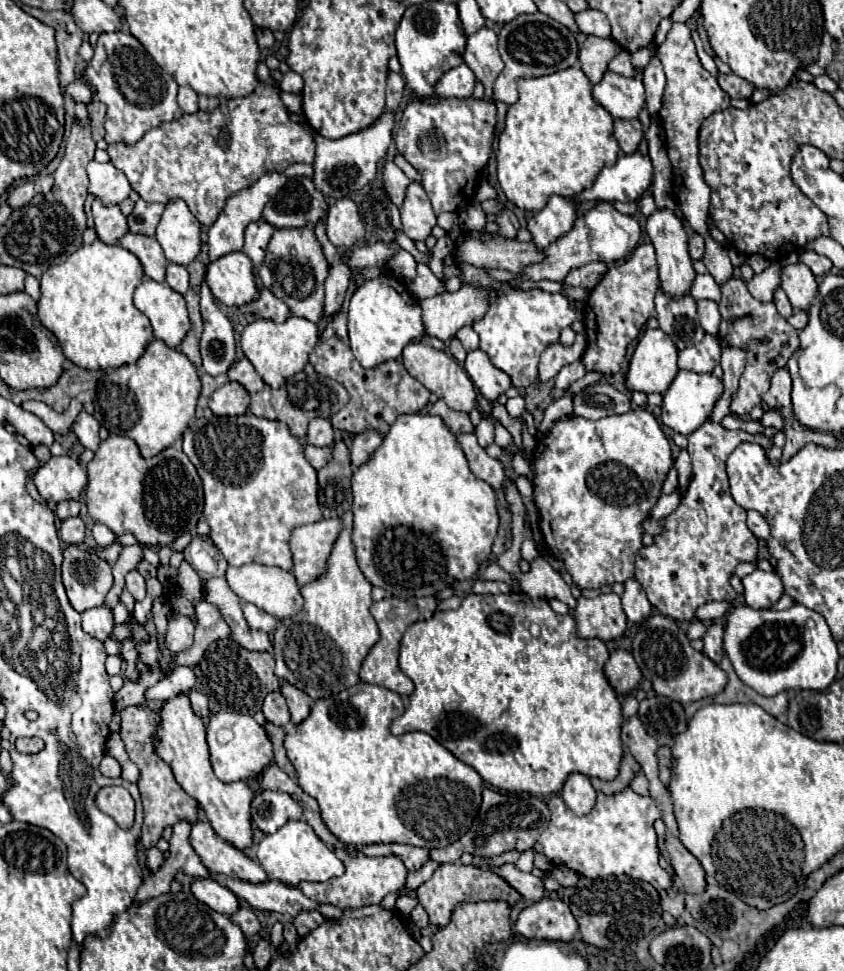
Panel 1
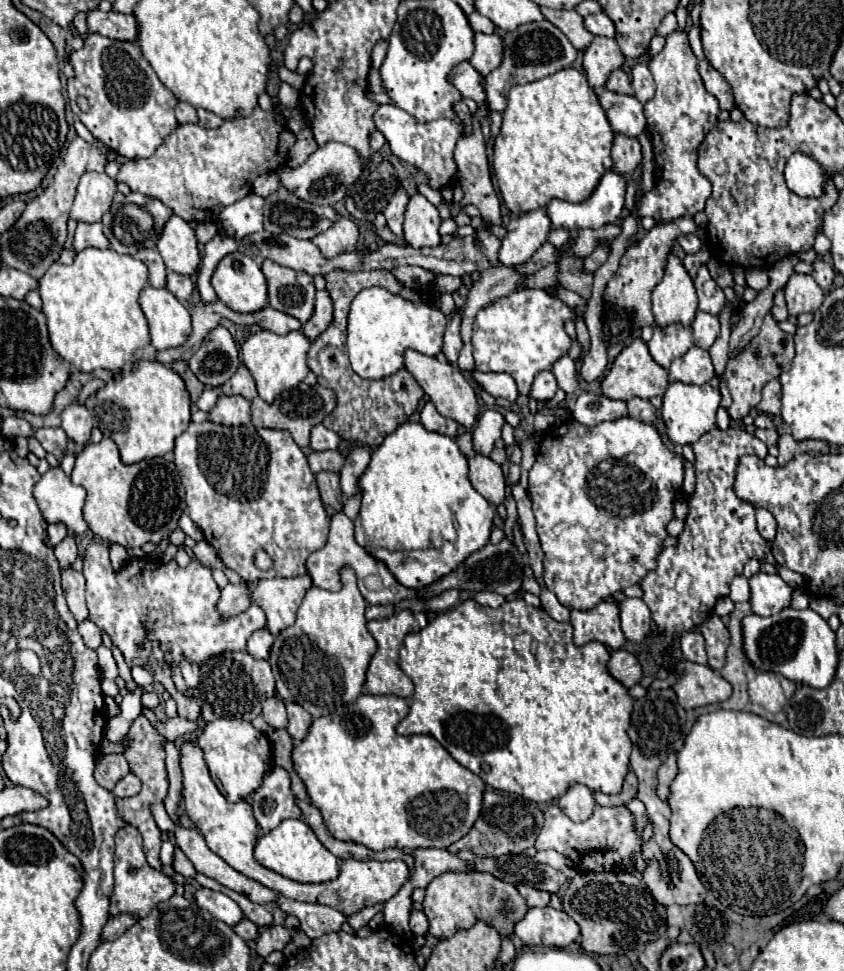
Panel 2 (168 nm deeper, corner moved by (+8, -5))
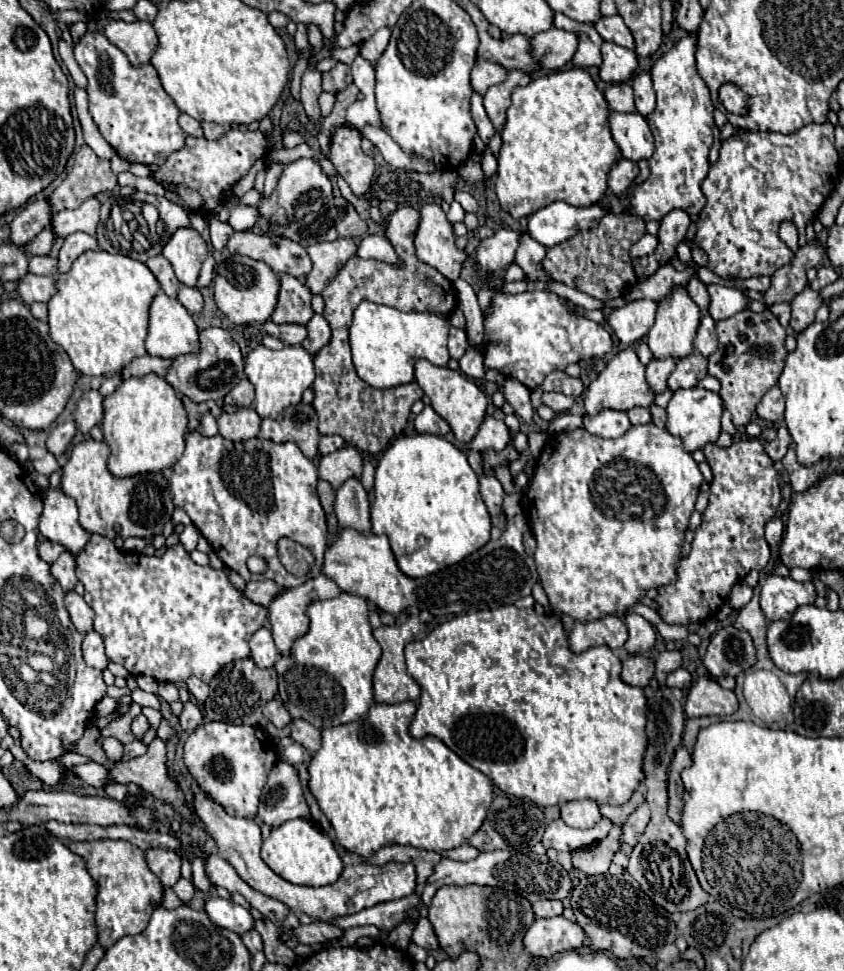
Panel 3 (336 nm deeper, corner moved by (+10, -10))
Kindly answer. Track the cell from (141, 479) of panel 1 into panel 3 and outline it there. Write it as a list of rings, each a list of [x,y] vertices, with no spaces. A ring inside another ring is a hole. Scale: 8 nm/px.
[[[80,441],[72,447],[68,463],[62,467],[62,485],[60,489],[70,495],[80,511],[80,525],[88,533],[98,533],[108,539],[128,539],[128,537],[144,537],[152,539],[164,531],[164,525],[172,519],[174,513],[174,503],[172,503],[172,493],[170,493],[170,483],[162,473],[140,473],[134,477],[114,477],[108,471],[108,457],[110,457],[110,447],[104,441]]]

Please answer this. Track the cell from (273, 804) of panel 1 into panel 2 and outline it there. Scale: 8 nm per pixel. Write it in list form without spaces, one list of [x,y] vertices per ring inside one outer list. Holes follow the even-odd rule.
[[[274,766],[264,776],[260,790],[256,790],[248,802],[252,804],[254,818],[264,832],[274,830],[282,820],[302,816],[290,788],[290,776],[280,766]]]

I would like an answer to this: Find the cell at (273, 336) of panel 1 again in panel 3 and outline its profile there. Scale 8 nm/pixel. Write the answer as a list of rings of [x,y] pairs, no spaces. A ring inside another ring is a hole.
[[[258,345],[248,353],[244,371],[256,389],[256,399],[254,399],[256,413],[260,417],[270,417],[270,419],[280,419],[284,407],[300,403],[302,393],[314,383],[312,355],[302,345],[284,345],[280,351],[272,351],[264,345]]]

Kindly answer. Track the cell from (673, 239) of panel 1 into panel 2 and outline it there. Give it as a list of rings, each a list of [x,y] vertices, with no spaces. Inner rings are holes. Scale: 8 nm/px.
[[[670,254],[664,278],[652,292],[652,312],[656,326],[684,324],[690,326],[698,310],[698,296],[682,262]]]

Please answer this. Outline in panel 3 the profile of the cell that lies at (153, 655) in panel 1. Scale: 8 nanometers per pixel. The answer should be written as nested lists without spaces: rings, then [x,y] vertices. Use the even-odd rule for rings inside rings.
[[[191,701],[184,703],[182,713],[180,714],[180,727],[190,733],[190,731],[194,731],[200,723],[202,723],[202,713],[200,713],[200,709]]]

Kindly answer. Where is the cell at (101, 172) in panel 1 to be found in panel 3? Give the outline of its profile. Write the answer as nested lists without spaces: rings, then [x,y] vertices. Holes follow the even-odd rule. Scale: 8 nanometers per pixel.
[[[88,197],[80,205],[80,209],[60,211],[54,217],[52,225],[54,225],[56,235],[60,235],[60,237],[68,237],[70,233],[76,233],[76,231],[94,235],[98,221],[100,221],[100,201],[98,201],[98,197]]]

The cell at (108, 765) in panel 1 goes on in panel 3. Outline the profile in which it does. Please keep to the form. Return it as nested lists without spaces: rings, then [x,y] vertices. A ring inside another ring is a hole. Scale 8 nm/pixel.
[[[136,739],[133,742],[124,746],[124,754],[122,757],[123,761],[128,761],[132,758],[142,756],[147,751],[147,746],[140,740]]]

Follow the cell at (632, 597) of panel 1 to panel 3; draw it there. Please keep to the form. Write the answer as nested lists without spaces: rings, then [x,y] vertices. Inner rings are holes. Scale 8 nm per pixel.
[[[628,613],[624,617],[626,621],[626,627],[628,627],[628,641],[624,645],[624,649],[630,653],[630,655],[642,655],[642,653],[648,653],[652,647],[654,647],[654,641],[656,641],[656,629],[652,629],[652,625],[636,615],[636,613]]]

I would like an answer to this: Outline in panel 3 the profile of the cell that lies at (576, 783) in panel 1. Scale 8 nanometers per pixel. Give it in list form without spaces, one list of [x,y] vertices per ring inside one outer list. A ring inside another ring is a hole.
[[[590,799],[562,803],[560,805],[560,817],[566,825],[576,827],[576,829],[590,829],[602,819],[598,805]]]

